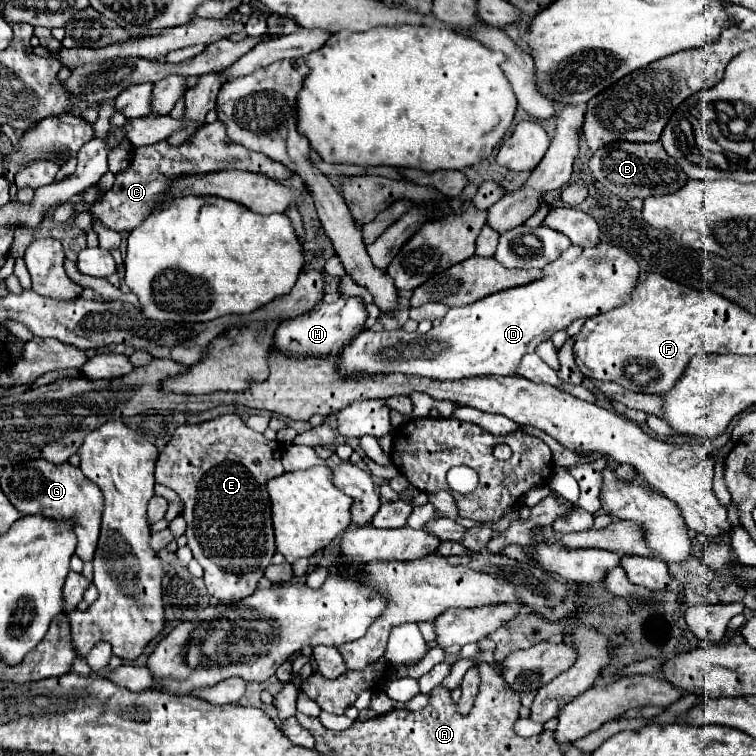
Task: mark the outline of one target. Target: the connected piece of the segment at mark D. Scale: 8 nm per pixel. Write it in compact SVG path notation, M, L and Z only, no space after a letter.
M598 243L596 247L578 247L578 245L570 245L556 261L552 261L550 265L546 265L542 269L542 277L538 281L532 281L530 285L522 285L522 287L514 287L514 289L504 289L498 293L492 293L490 297L484 297L472 305L464 305L464 307L454 307L448 311L448 315L442 319L442 323L434 325L428 333L406 333L404 329L396 329L396 331L372 331L366 329L362 333L358 333L358 337L354 337L354 341L350 341L350 345L346 345L344 353L342 353L342 371L344 373L410 373L410 375L420 375L420 377L430 377L430 379L462 379L462 377L472 377L472 375L516 375L516 365L518 361L526 355L526 353L534 353L536 347L550 339L556 331L566 329L572 321L576 319L588 319L600 313L606 313L614 307L620 307L624 303L630 301L634 287L638 285L638 263L634 261L632 255L628 255L624 249L614 247L610 243Z

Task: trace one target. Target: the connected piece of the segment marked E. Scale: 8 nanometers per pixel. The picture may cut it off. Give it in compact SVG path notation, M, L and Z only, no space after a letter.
M222 415L200 425L178 427L158 457L156 481L174 489L182 497L182 515L188 521L188 545L194 553L194 559L204 567L204 583L208 593L222 603L234 603L242 597L250 597L250 593L256 591L264 569L272 563L272 555L276 553L266 481L284 473L280 457L280 443L248 429L238 415Z

